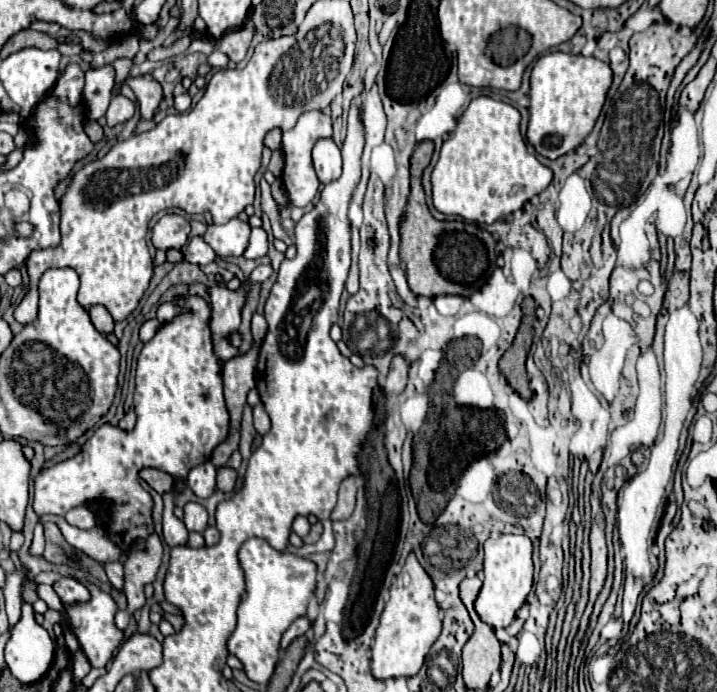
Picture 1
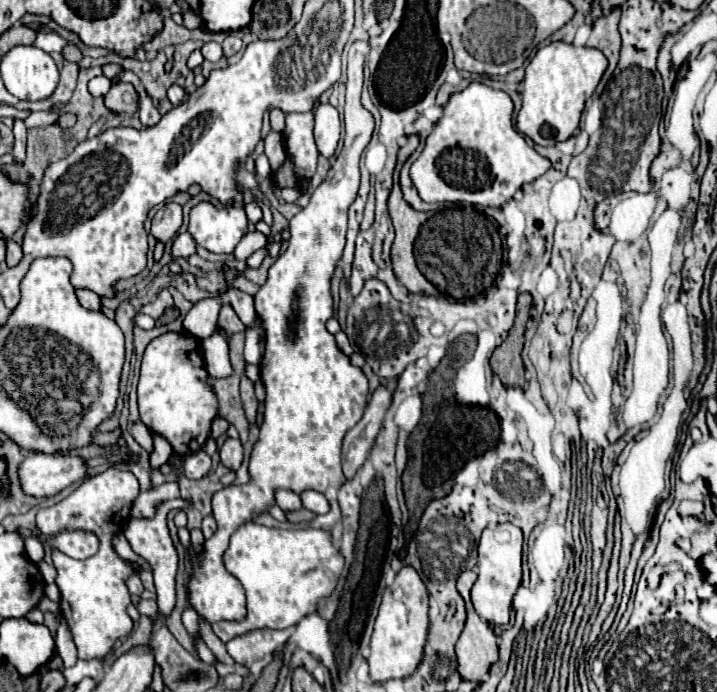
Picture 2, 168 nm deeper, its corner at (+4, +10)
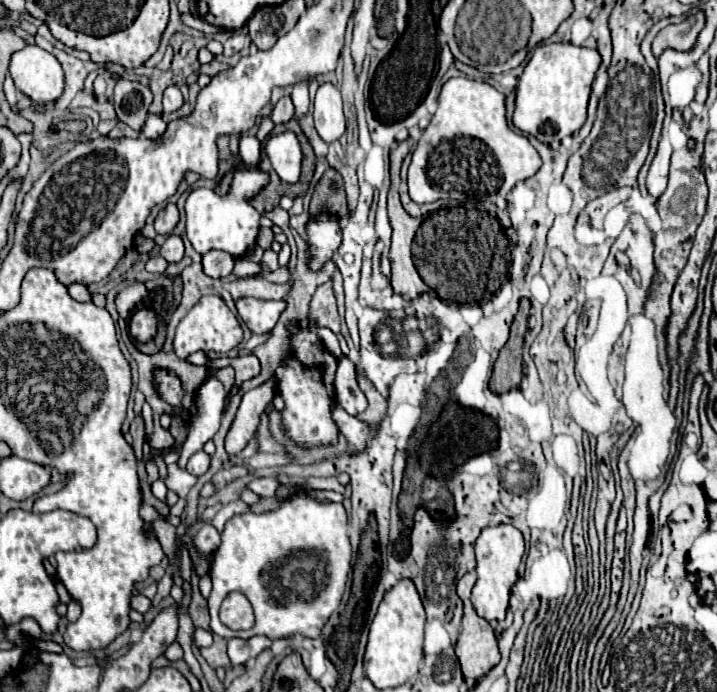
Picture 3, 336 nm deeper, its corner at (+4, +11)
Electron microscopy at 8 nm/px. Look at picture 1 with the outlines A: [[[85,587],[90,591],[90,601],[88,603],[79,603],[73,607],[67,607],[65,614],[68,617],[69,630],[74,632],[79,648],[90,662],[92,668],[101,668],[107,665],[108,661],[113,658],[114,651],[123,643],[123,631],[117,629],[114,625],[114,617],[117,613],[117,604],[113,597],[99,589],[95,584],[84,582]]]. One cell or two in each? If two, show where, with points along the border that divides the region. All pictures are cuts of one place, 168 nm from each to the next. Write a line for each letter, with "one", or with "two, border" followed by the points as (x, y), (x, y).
A: one

